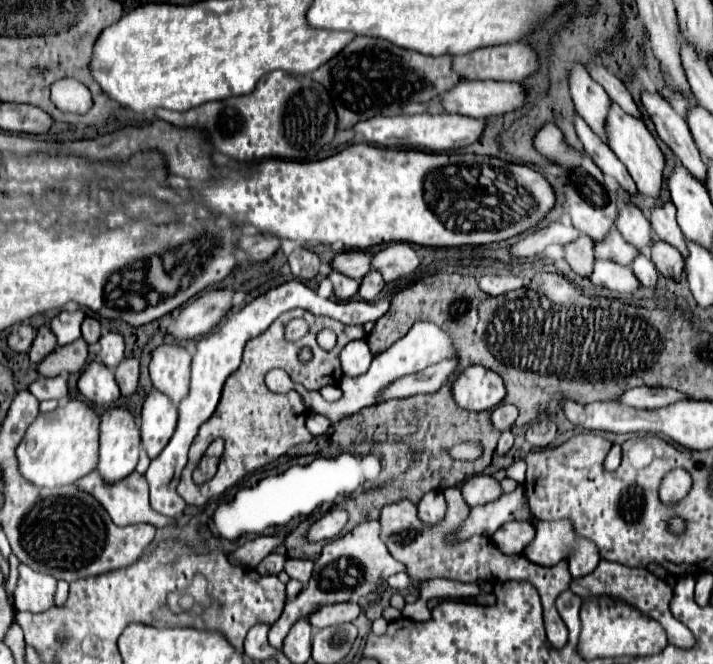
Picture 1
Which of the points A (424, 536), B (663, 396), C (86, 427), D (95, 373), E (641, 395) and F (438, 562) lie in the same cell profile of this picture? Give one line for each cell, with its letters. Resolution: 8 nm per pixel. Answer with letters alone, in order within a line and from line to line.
A F
B E
C
D

